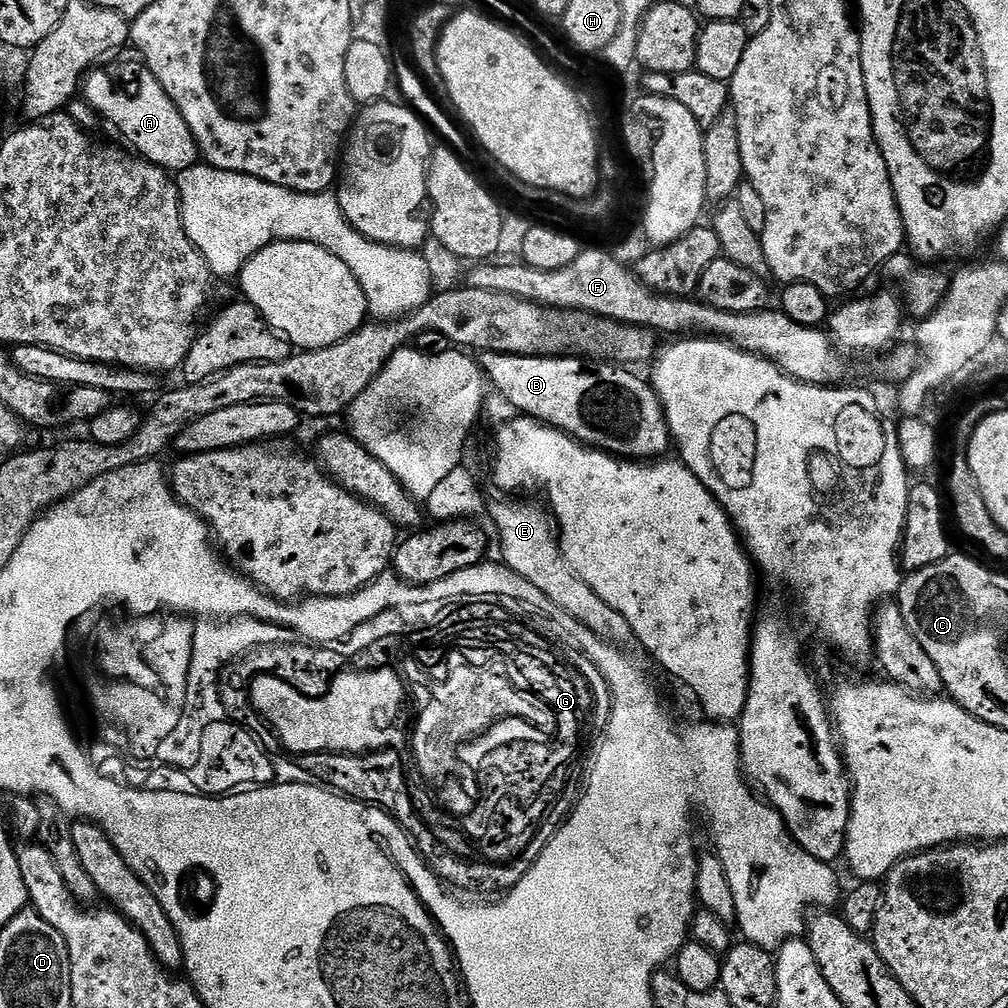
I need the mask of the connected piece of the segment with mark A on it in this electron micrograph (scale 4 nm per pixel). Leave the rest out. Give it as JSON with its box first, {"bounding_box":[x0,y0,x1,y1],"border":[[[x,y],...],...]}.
{"bounding_box":[82,50,201,174],"border":[[[120,50],[99,66],[93,67],[82,81],[82,96],[96,112],[101,112],[134,147],[139,155],[169,174],[192,168],[201,159],[186,120],[174,106],[170,94],[162,90],[158,78],[147,68],[135,50]]]}

